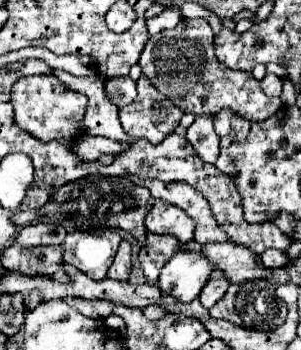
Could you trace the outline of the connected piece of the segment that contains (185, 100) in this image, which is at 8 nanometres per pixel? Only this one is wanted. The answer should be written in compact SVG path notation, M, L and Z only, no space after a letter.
M181 19L175 29L153 35L141 53L139 65L157 91L185 113L215 115L219 109L227 107L249 121L265 121L281 107L281 99L267 97L261 83L251 73L227 69L217 61L213 31L205 19Z

